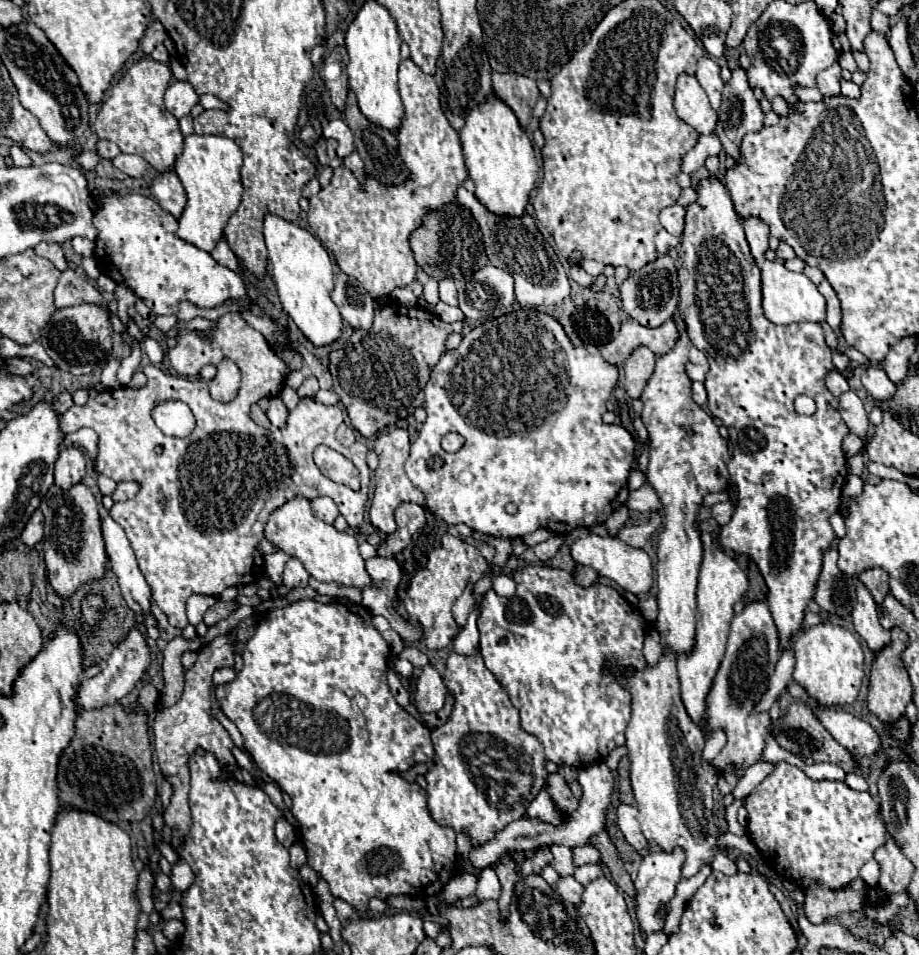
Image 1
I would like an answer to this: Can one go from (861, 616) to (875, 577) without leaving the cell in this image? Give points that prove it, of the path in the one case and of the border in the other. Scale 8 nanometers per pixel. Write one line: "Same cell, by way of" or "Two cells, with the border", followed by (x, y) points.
Two cells, with the border (856, 580), (862, 581), (863, 585), (866, 585), (878, 606)

